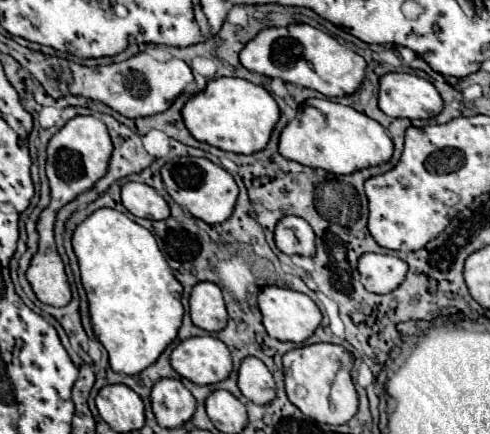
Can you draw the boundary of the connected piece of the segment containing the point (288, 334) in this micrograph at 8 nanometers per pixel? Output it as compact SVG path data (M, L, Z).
M263 287L259 293L259 309L263 313L263 325L267 333L279 341L303 343L309 339L321 323L321 311L315 301L303 293L281 289L281 287Z

